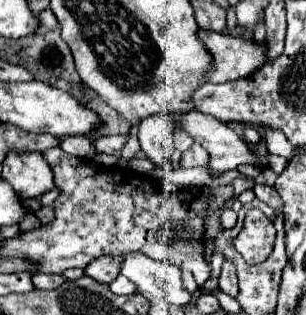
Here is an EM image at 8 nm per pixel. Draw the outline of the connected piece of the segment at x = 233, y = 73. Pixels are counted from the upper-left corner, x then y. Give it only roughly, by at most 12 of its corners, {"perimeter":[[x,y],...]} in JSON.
{"perimeter":[[212,30],[212,84],[248,78],[266,62],[252,40]]}

